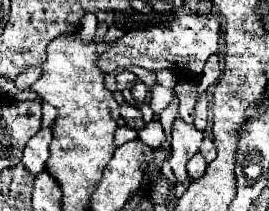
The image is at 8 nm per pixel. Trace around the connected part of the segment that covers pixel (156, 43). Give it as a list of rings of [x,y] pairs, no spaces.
[[[176,16],[170,20],[170,26],[152,26],[144,30],[130,30],[120,40],[110,44],[110,48],[98,58],[98,68],[102,68],[105,74],[114,71],[119,66],[119,58],[128,58],[130,64],[142,66],[146,70],[162,70],[168,66],[178,66],[186,78],[200,76],[202,68],[208,60],[208,56],[218,52],[218,34],[220,22],[218,16]]]

